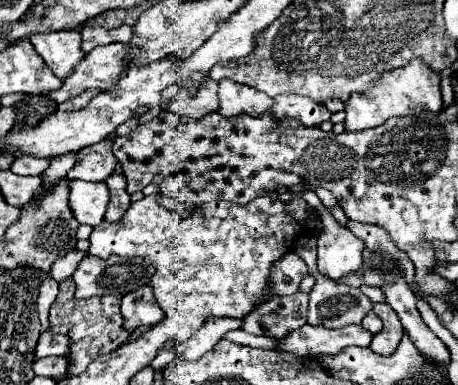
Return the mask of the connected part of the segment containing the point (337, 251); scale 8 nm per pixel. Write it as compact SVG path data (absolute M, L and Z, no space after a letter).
M315 192L303 193L307 203L316 205L322 219L322 231L316 235L318 239L318 271L328 275L330 279L340 279L340 275L348 275L360 269L362 253L366 249L364 241L356 237L348 227L342 227L334 217L324 211L322 202Z

